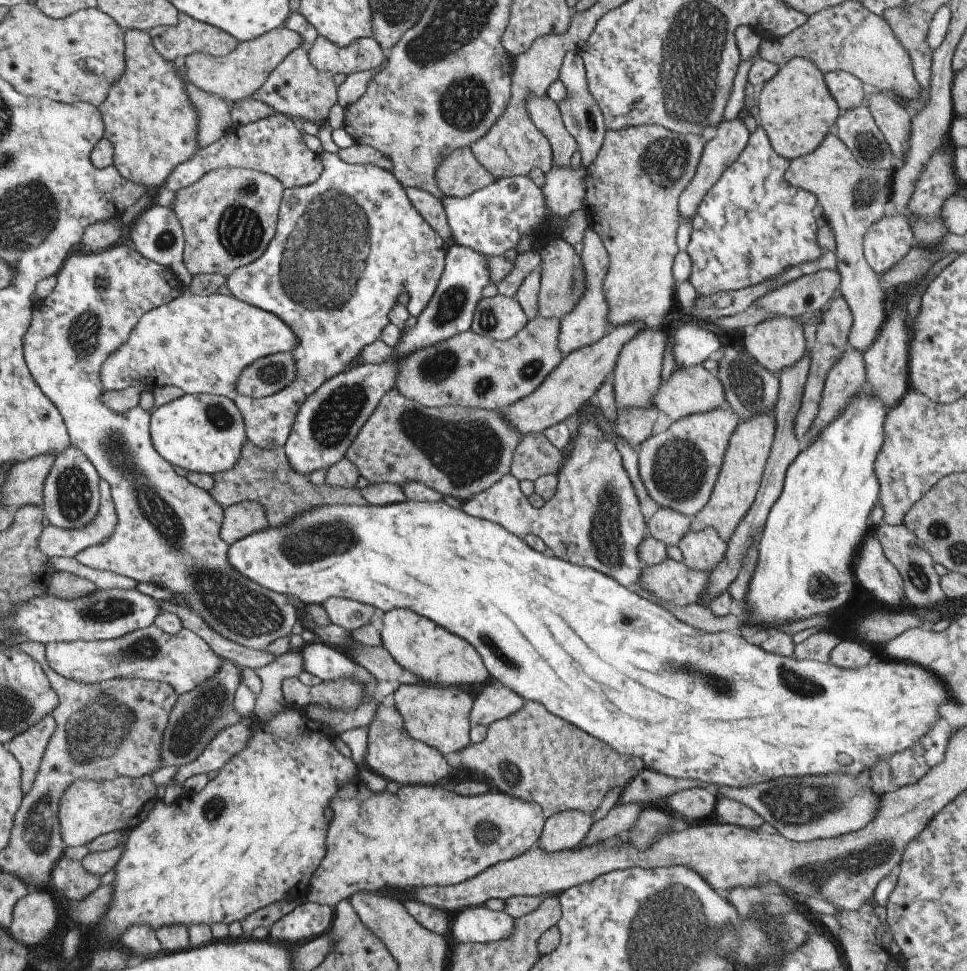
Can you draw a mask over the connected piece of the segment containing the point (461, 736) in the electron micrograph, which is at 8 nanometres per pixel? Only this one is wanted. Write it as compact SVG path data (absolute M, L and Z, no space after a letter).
M401 684L393 692L394 707L402 716L406 733L415 740L436 748L442 755L457 752L470 744L468 716L471 698L459 687L437 687L427 684Z

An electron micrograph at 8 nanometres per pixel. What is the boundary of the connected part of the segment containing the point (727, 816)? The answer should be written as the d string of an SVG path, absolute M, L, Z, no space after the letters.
M717 796L713 813L719 824L735 825L752 831L763 823L762 818L754 810L739 801L725 799L723 796Z

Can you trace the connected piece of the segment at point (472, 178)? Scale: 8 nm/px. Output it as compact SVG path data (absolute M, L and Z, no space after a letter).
M468 148L452 150L437 165L434 177L444 196L464 197L495 180Z

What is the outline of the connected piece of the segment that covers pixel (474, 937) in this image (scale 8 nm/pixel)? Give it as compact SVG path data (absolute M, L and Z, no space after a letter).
M484 905L469 907L453 915L450 934L447 939L452 943L489 943L509 938L514 933L514 918L505 911L492 911Z

